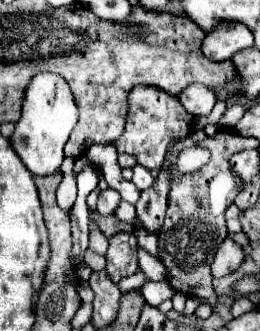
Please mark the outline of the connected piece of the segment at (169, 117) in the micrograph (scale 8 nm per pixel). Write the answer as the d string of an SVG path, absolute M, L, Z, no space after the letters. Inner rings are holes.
M140 85L134 87L128 95L128 115L126 115L126 127L124 133L120 135L120 139L112 141L112 145L116 147L118 153L130 153L138 159L140 165L144 165L146 169L160 169L168 151L168 145L174 139L184 139L190 135L194 125L194 117L188 115L188 111L184 111L182 103L160 91L158 87L152 85Z

